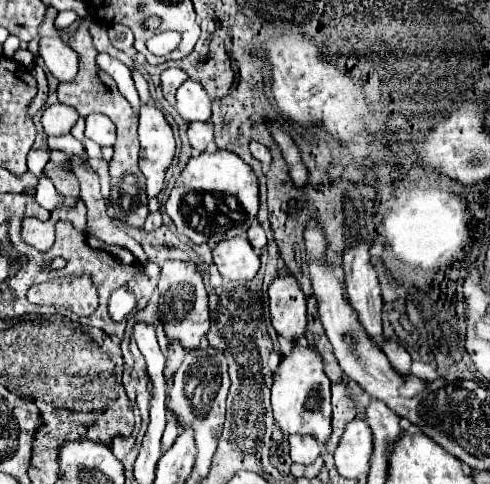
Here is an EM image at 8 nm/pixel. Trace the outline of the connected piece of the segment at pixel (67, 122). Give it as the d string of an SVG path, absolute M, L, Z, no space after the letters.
M56 103L56 105L50 105L44 109L42 127L48 135L66 135L76 125L78 117L80 115L76 113L76 109L68 107L64 103Z

